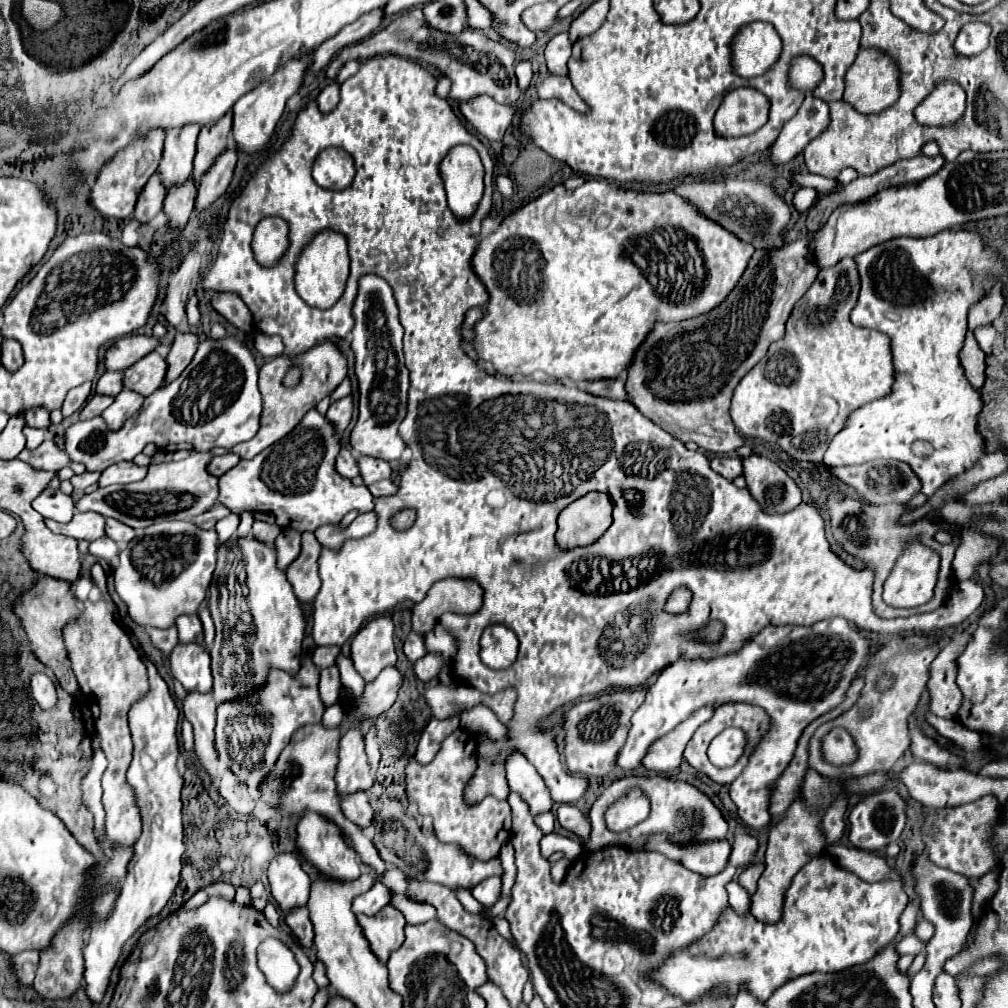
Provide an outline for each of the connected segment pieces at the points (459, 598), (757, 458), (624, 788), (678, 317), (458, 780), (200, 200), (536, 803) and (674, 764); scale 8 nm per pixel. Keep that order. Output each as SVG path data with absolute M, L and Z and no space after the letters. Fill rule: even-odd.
M449 577L437 581L427 597L412 609L412 630L433 628L447 611L459 615L473 615L483 605L483 589L473 579Z
M749 455L741 459L741 465L747 489L765 513L787 513L801 503L797 483L777 461L761 455Z
M629 775L623 777L619 781L615 781L613 785L609 785L603 795L593 803L591 811L589 811L589 821L591 821L591 833L589 833L589 841L587 847L589 849L601 849L601 847L609 847L609 845L627 845L631 849L639 849L643 845L643 841L657 831L667 831L669 837L673 841L705 841L705 839L725 839L727 835L727 821L723 819L721 811L711 803L711 799L701 793L699 789L680 780L671 780L663 775ZM641 783L641 791L645 793L645 797L651 803L651 813L645 821L637 823L635 827L615 833L607 827L604 815L605 811L620 797L623 797L631 787L639 789Z
M597 179L577 189L555 185L517 211L507 213L499 227L479 241L473 255L473 271L487 287L489 303L483 319L473 327L473 349L479 359L493 363L505 377L543 371L553 379L571 375L577 383L605 377L615 379L629 367L633 351L639 347L641 339L645 339L657 317L659 321L683 321L717 307L721 299L729 295L729 289L735 287L753 251L753 245L741 241L725 227L717 227L713 219L705 217L693 203L677 193L655 195L625 191L617 183ZM687 239L695 243L699 239L697 247L705 267L699 291L691 297L679 287L679 273L683 273L685 267L673 259L687 249L683 247ZM661 261L675 263L675 271L669 271L667 279L659 275ZM657 281L665 281L669 289L657 289Z
M459 727L441 741L441 749L437 751L431 763L421 765L415 757L409 757L409 763L405 767L405 793L407 801L417 805L419 815L433 819L433 833L441 843L455 843L465 855L489 861L499 853L497 833L505 829L511 815L511 807L507 803L497 801L493 795L487 795L475 809L469 809L465 805L463 787L471 779L475 767L477 761L475 745L471 743L471 733Z
M237 147L225 149L221 155L217 155L215 163L203 173L197 193L197 209L209 207L217 197L221 197L231 183L233 169L237 163Z
M513 753L513 757L509 757L507 781L509 781L511 791L519 793L521 799L529 805L529 813L533 817L553 809L553 801L549 797L549 791L547 791L543 779L535 771L535 767L525 761L523 755Z
M705 705L699 711L693 711L679 727L675 727L671 733L657 739L649 747L641 765L655 771L655 773L665 773L665 771L677 769L683 761L683 751L687 747L687 741L691 739L695 729L699 725L703 725L705 721L709 721L711 717L713 717L713 707L711 705Z

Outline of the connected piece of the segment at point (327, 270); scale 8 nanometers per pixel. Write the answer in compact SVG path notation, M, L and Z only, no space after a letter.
M333 229L319 231L301 251L297 265L295 265L295 291L297 295L313 307L325 309L331 307L345 289L345 279L349 275L349 253L347 253L347 239L343 233Z

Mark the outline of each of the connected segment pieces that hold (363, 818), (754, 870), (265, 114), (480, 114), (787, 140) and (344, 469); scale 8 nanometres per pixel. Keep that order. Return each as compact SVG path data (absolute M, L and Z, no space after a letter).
M359 791L357 795L351 795L349 799L345 799L345 803L341 803L341 811L349 821L359 825L361 829L365 831L373 829L373 809L365 793Z
M749 865L741 875L739 875L739 885L749 893L753 895L757 891L757 879L761 877L763 873L763 865Z
M303 51L301 57L297 59L289 59L283 67L279 67L265 83L259 83L253 91L245 93L233 107L233 135L235 135L235 143L241 151L253 153L257 149L261 149L273 135L273 129L279 121L279 117L283 115L285 109L285 101L299 91L299 87L305 81L307 69L311 67L313 61L313 51Z
M475 95L467 101L459 101L459 111L489 141L501 141L515 115L515 107L499 105L489 95Z
M807 97L799 107L797 115L783 125L775 145L771 147L771 161L777 165L787 163L799 151L803 151L803 147L827 125L829 125L827 103L815 97Z
M341 449L339 455L337 455L337 473L341 477L347 477L347 479L355 479L359 475L359 469L357 469L357 463L355 463L355 457L349 449Z

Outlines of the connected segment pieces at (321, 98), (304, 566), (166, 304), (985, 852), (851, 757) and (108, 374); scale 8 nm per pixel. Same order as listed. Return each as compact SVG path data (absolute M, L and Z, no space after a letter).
M331 83L317 95L317 103L321 111L331 111L339 103L339 85Z
M305 532L302 534L299 557L287 567L287 579L293 585L293 591L301 603L311 603L321 587L317 562L321 550L322 545L315 534Z
M191 253L179 267L179 271L171 277L167 291L165 291L165 299L163 299L163 309L161 315L167 319L167 323L175 329L183 329L183 321L185 321L185 303L189 297L189 289L191 289L191 281L193 277L197 277L201 267L201 255L199 253Z
M985 795L967 805L925 811L925 821L921 823L921 837L929 851L929 857L939 867L953 869L955 873L961 873L965 877L985 875L995 863L995 853L989 851L987 835L989 827L993 827L999 815L1000 808L1000 803L994 796Z
M833 727L821 739L821 753L823 753L823 759L835 767L847 767L847 765L855 763L859 757L859 749L857 749L853 737L849 735L849 731L845 731L841 727Z
M105 371L105 373L99 377L95 391L101 393L101 395L111 395L111 397L115 397L115 395L123 389L121 379L123 379L123 373L121 373L121 371Z

